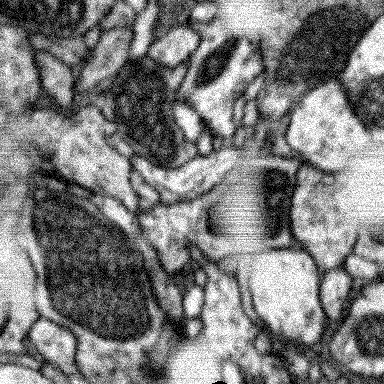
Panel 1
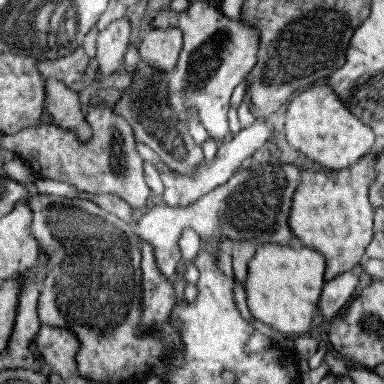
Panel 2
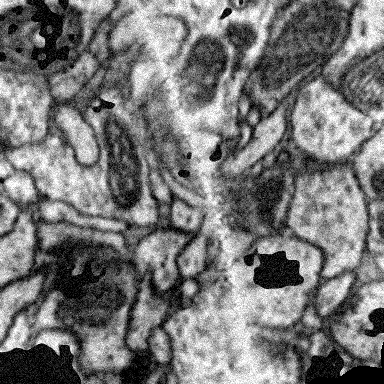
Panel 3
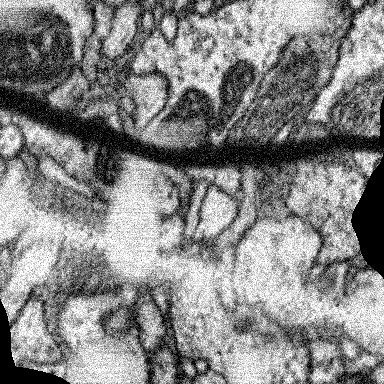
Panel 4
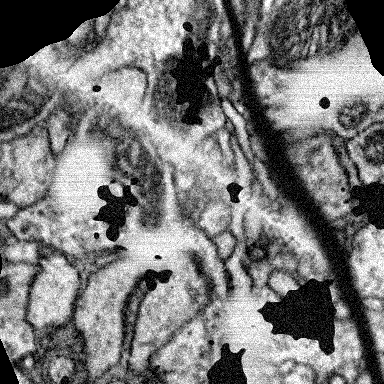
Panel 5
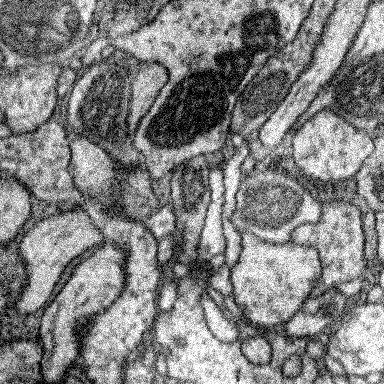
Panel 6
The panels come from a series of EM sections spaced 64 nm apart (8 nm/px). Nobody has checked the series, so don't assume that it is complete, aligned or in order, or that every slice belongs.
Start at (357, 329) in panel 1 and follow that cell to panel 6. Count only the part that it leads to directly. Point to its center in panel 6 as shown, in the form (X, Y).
(365, 343)

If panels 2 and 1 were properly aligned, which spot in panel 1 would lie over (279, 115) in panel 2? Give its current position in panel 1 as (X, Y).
(284, 121)

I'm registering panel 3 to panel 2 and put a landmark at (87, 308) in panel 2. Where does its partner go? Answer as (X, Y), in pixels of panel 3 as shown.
(83, 316)

